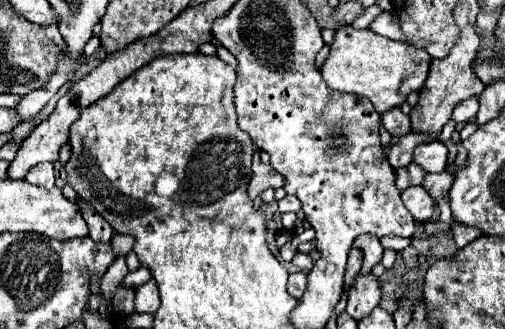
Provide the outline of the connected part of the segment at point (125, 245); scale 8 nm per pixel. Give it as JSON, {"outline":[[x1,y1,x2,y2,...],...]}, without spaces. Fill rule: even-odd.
{"outline":[[115,235,111,239,111,249,113,249,115,257,121,257,133,249,133,243,135,243,135,239,131,235]]}

